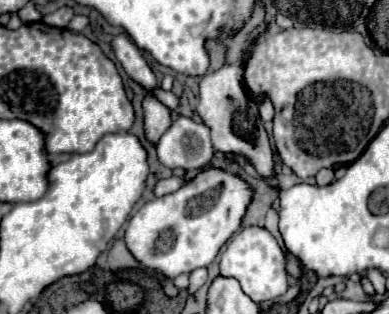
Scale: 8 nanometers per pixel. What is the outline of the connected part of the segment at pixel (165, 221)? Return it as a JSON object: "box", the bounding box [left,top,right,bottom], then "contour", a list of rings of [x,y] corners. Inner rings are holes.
{"box":[123,168,251,278],"contour":[[[207,168],[181,190],[143,204],[129,220],[123,240],[141,266],[165,278],[177,278],[195,268],[207,268],[215,260],[219,248],[239,230],[249,202],[251,188],[239,176]]]}

